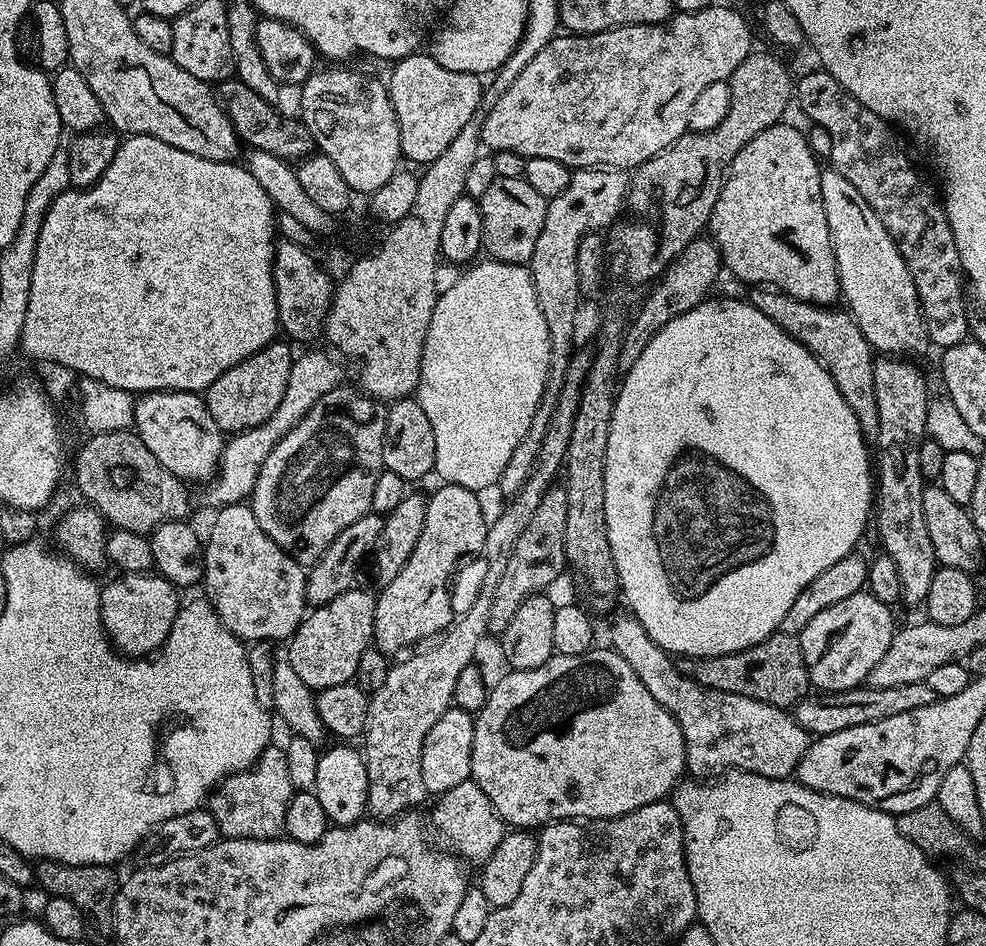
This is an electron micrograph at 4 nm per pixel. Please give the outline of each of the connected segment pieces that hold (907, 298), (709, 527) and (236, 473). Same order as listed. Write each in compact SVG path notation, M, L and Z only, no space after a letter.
M828 166L821 171L820 185L822 186L822 206L826 210L826 226L830 230L842 300L847 311L852 313L862 334L866 334L866 338L877 353L887 354L892 358L916 358L919 352L930 348L930 341L924 325L924 314L920 310L920 299L916 293L914 278L894 238L890 238L886 226L882 226L882 218L878 218L870 202L866 202L866 198L858 194L854 182L842 178L842 174L838 174L836 168Z
M709 298L703 304L699 304L697 308L692 308L686 314L674 318L666 326L662 326L662 330L658 330L658 334L654 334L650 346L646 346L646 350L642 350L642 358L638 358L638 362L634 362L632 369L623 373L622 383L616 393L614 414L610 422L610 438L606 442L606 474L604 477L606 478L606 534L610 542L616 573L620 579L619 591L622 596L624 592L625 602L632 607L629 608L631 615L635 616L638 622L642 622L646 634L650 634L652 641L665 652L675 654L677 657L703 658L730 654L738 650L746 650L772 635L779 629L782 618L786 618L786 610L790 610L794 598L798 598L798 594L802 594L802 590L806 586L810 586L810 582L814 582L814 578L818 578L818 574L822 574L822 570L830 570L830 566L834 566L834 562L838 562L838 558L846 558L851 552L857 551L858 545L856 543L863 538L864 527L867 524L869 527L870 517L874 512L874 472L870 467L870 444L860 429L858 418L854 418L854 410L850 410L850 406L846 406L846 398L842 398L842 394L838 394L838 386L834 386L834 378L830 378L830 374L818 362L818 358L814 358L814 354L810 354L810 350L806 350L806 346L802 346L797 340L790 338L790 334L786 334L778 325L770 322L770 318L766 318L766 314L762 314L762 310L758 310L744 298L740 298L740 300Z
M304 352L301 356L299 353L290 366L286 394L282 394L282 402L278 402L278 410L274 410L274 414L270 414L270 418L266 418L266 422L262 422L257 428L237 432L227 437L224 455L220 457L220 467L214 479L207 485L210 503L216 504L215 506L238 504L251 497L258 478L258 470L262 466L262 462L266 462L266 454L270 454L270 450L274 450L278 441L320 399L345 383L343 368L345 365L335 355L332 356L327 356L324 352Z

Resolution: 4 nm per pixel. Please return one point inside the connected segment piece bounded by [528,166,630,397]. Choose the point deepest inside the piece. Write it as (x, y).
(593, 200)

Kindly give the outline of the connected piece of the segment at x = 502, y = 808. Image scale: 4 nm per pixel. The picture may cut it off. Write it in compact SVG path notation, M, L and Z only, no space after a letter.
M608 646L593 647L591 652L581 656L557 656L554 654L545 664L534 670L522 670L521 672L509 670L501 681L491 685L490 691L487 693L487 700L475 713L474 719L476 725L472 743L472 775L470 778L475 784L482 786L482 794L486 794L486 798L490 798L494 810L498 810L505 825L516 830L536 830L557 820L587 822L589 820L609 820L615 816L621 816L632 812L635 808L665 799L676 785L681 783L686 772L684 763L686 750L678 722L672 717L671 712L666 711L650 695L650 690L646 690L646 686L642 686L638 674L634 674L634 670L630 670L630 666L625 660Z

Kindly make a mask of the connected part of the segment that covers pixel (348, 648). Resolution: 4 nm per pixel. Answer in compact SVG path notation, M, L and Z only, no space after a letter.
M353 586L330 602L313 607L287 641L286 659L299 678L313 690L346 684L357 679L360 655L373 643L376 596Z

